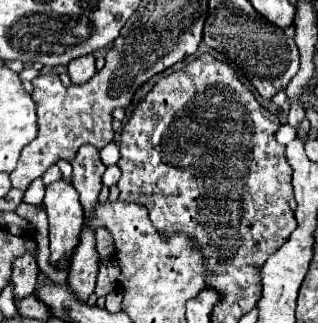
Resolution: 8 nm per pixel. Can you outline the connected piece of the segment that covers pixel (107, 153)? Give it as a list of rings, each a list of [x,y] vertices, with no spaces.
[[[108,143],[104,149],[100,149],[100,157],[102,157],[102,163],[104,163],[104,165],[116,165],[118,159],[120,159],[118,145]]]

